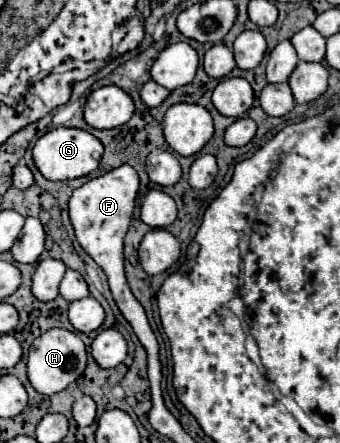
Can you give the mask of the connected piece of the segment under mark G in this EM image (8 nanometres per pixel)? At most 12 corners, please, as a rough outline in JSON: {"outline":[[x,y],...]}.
{"outline":[[83,129],[47,131],[33,161],[49,181],[99,167],[103,145]]}

